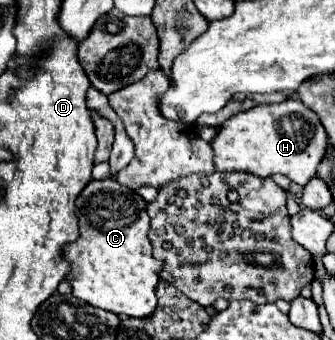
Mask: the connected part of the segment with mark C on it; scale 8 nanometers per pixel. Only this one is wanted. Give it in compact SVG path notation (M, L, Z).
M112 178L92 180L76 198L76 216L80 220L80 238L64 248L64 256L72 264L66 276L72 284L72 294L96 308L130 318L154 314L162 260L154 258L154 246L150 246L146 200Z

